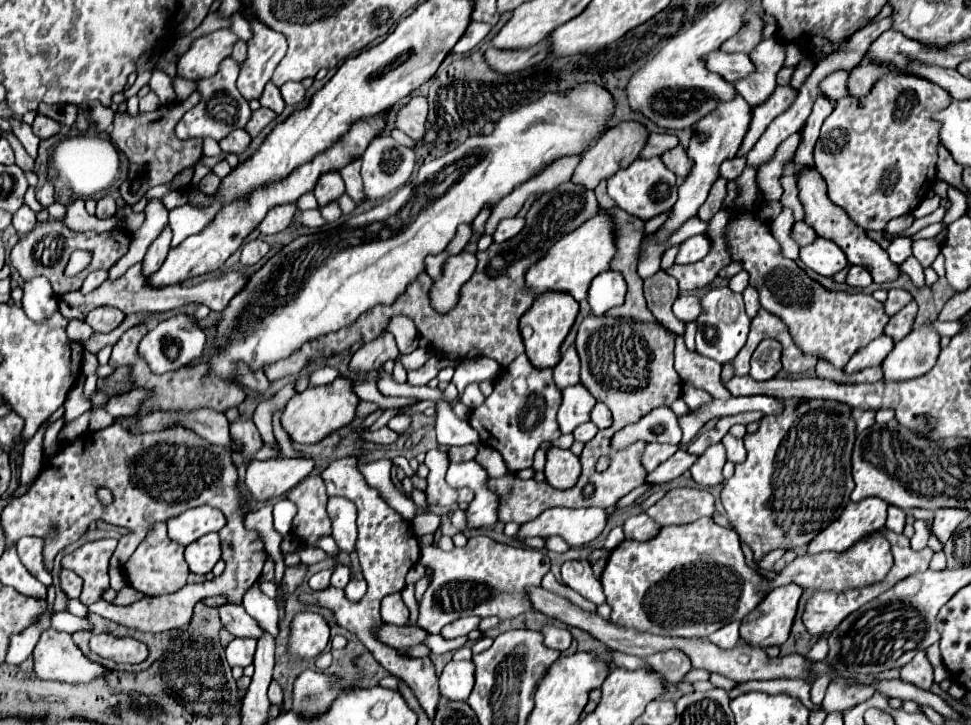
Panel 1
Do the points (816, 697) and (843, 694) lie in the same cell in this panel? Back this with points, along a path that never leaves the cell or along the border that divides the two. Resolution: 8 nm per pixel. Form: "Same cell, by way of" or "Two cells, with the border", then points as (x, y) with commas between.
Two cells, with the border (823, 704), (824, 697), (826, 696), (826, 691), (828, 689), (828, 685), (830, 685), (830, 681), (832, 680)

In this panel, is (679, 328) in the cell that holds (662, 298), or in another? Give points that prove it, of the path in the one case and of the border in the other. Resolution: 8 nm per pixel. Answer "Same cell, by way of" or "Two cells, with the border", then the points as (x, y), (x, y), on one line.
Same cell, by way of (674, 323)

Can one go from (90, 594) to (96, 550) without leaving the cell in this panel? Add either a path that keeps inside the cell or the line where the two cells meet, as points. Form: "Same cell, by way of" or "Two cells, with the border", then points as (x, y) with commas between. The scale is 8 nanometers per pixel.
Same cell, by way of (93, 572)

